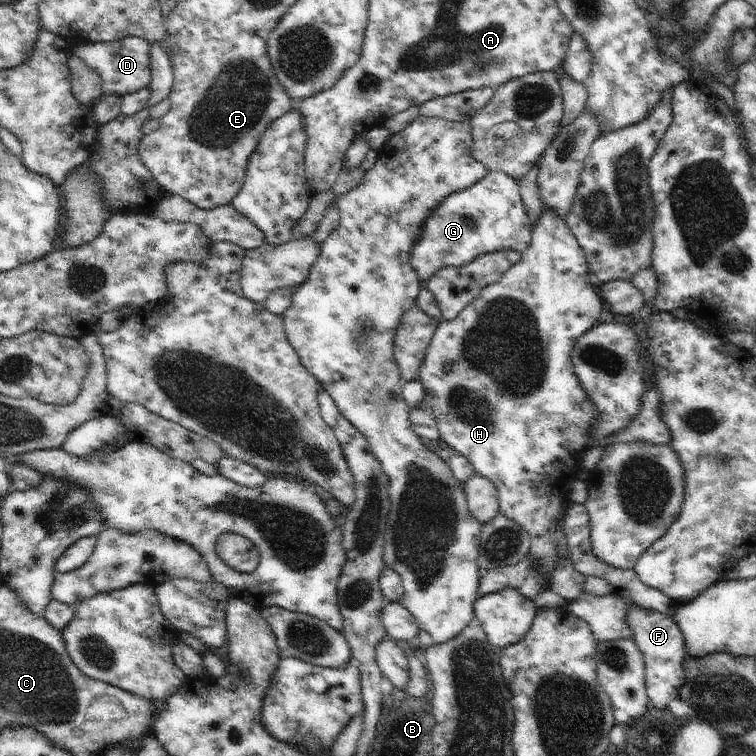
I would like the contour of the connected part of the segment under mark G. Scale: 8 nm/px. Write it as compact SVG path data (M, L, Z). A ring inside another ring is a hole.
M488 171L471 187L452 193L425 220L410 262L424 284L438 269L466 266L486 253L516 251L523 254L530 246L532 231L533 222L521 200L519 182L506 172Z

